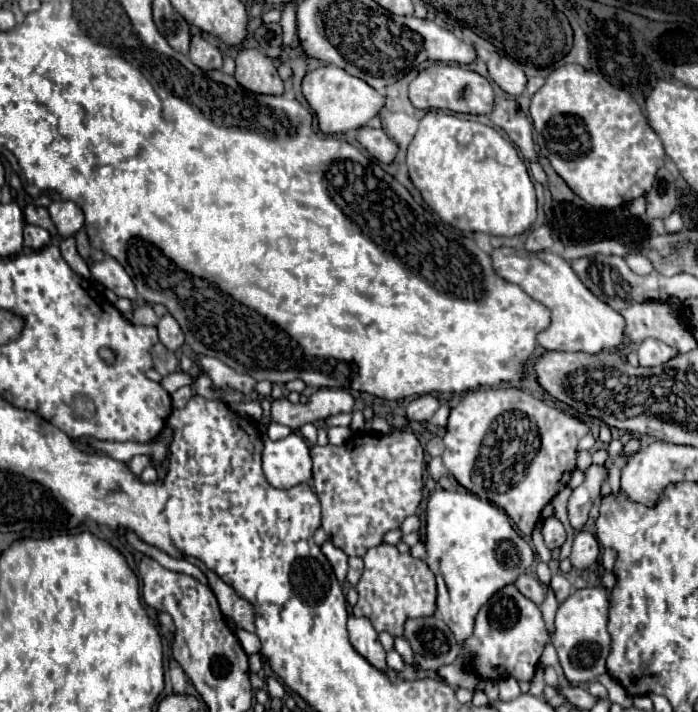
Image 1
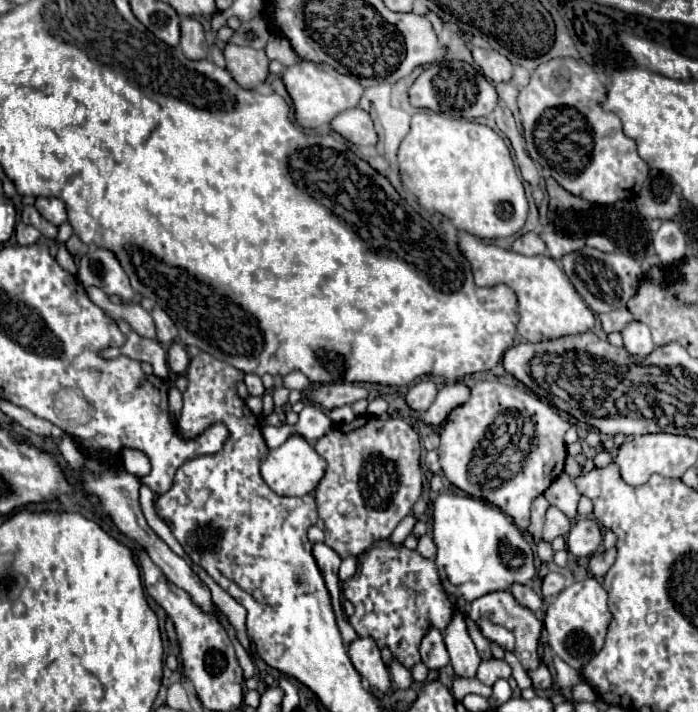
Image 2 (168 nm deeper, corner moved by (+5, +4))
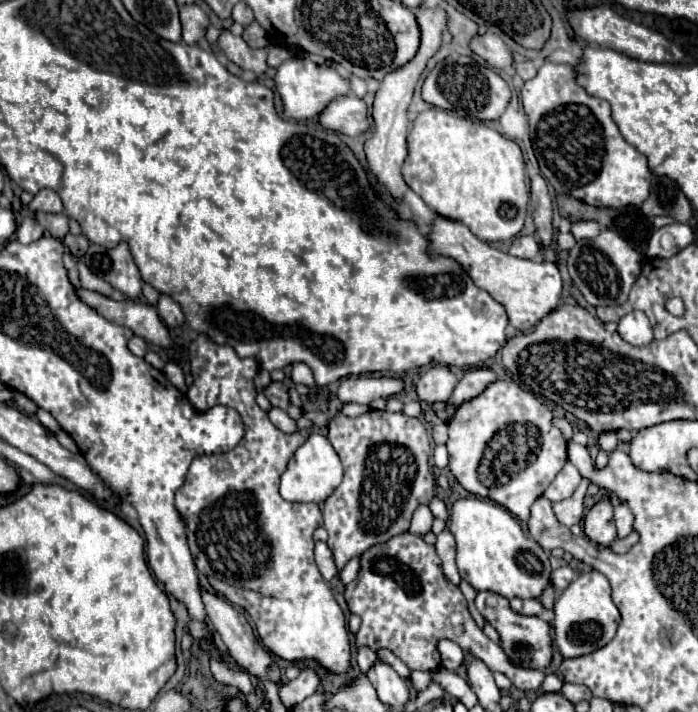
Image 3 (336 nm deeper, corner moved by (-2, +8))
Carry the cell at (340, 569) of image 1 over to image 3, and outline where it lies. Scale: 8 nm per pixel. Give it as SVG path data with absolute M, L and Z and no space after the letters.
M318 541L316 543L316 549L314 549L314 557L316 557L316 565L318 565L322 577L330 583L338 575L336 561L334 561L334 555L332 555L330 547L324 541Z

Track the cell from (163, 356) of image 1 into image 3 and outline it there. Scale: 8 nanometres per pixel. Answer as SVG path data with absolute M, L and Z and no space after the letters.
M134 335L134 337L128 341L128 347L130 347L130 351L132 351L136 357L144 357L144 355L148 353L148 343L146 343L142 337L138 337L138 335Z

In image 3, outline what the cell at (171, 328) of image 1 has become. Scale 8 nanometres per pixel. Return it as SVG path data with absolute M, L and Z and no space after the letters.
M160 295L156 309L158 309L160 319L162 319L170 329L184 325L184 315L182 315L180 305L176 305L176 301L172 301L168 295Z

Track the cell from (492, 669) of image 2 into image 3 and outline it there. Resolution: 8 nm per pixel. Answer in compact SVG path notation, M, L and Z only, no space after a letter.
M402 533L386 543L370 547L360 557L360 573L356 581L346 585L344 597L350 611L362 617L362 625L356 633L356 647L368 645L374 651L386 647L412 671L436 669L440 665L436 643L440 639L452 639L466 653L470 651L480 657L490 671L504 673L526 693L538 691L546 677L540 669L514 665L502 647L482 633L468 611L462 591L444 577L434 545L426 545L418 535Z

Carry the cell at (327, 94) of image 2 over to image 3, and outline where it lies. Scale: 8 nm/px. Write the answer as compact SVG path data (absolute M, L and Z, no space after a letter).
M292 57L292 59L284 61L278 67L274 79L276 79L276 91L280 93L282 103L284 103L286 117L296 119L296 121L316 119L330 105L332 99L350 93L350 79L340 75L336 71L336 67L318 65L318 63L304 59L304 57Z

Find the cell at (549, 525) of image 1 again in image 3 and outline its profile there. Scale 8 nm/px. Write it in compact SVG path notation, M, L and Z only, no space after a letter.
M582 478L579 487L574 491L572 497L564 499L564 501L558 501L554 503L554 515L556 519L566 525L566 527L572 527L576 523L582 523L582 515L584 515L584 501L586 496L586 489L590 484L590 480L587 478Z

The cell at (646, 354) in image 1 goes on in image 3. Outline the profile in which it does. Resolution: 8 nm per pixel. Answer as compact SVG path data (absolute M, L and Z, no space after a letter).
M632 311L618 323L618 333L630 345L648 345L654 339L654 329L644 311Z

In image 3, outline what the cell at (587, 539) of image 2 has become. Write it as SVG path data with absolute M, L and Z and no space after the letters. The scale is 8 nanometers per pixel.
M598 501L586 513L582 529L590 541L594 541L596 545L608 547L616 539L616 527L614 527L614 519L612 519L612 503Z

